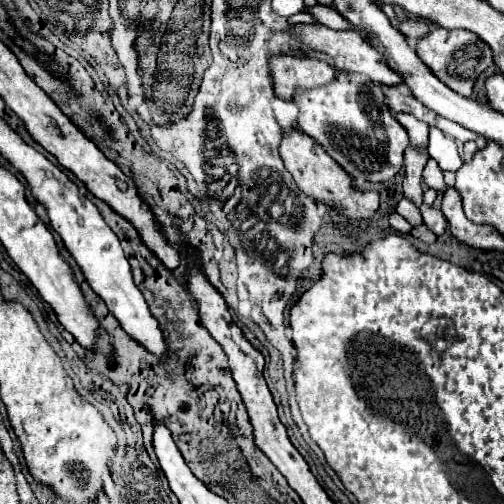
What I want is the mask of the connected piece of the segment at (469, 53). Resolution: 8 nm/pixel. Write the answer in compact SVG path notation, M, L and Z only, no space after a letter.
M436 27L432 33L422 37L416 43L416 53L418 57L430 67L430 71L452 91L460 93L462 97L472 95L472 87L476 77L492 65L492 51L486 43L482 43L474 33L464 31L464 29L442 29Z

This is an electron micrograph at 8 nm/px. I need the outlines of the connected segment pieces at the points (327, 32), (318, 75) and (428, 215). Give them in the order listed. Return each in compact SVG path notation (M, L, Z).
M296 25L296 27L294 27L294 35L296 35L302 43L310 45L312 49L322 51L322 53L328 53L330 57L338 59L346 71L364 73L364 75L368 75L370 79L374 79L376 83L382 83L382 85L386 85L386 87L396 87L396 85L400 85L400 83L404 83L404 81L400 79L400 75L394 73L394 71L388 67L388 63L382 59L382 55L380 55L380 53L368 43L368 39L366 39L364 35L360 35L358 31L334 31L334 29L326 27L326 25Z
M274 55L268 67L272 71L274 91L284 101L292 101L292 93L296 87L320 87L334 79L334 67L330 67L326 61L320 61L308 55Z
M422 205L422 207L420 207L420 213L422 213L422 219L424 219L424 225L426 225L432 233L442 235L442 231L446 231L448 221L446 221L446 217L442 215L442 211L440 211L438 207Z

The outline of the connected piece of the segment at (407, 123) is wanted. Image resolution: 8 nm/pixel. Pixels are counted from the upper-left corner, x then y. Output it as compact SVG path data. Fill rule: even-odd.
M400 113L396 115L398 123L402 123L402 127L408 131L410 135L410 145L412 147L426 147L428 145L428 125L414 119L412 115L406 115L406 113Z

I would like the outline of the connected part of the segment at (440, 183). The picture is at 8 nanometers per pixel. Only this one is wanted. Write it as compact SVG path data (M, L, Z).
M428 159L426 167L424 167L424 181L428 187L432 187L436 193L444 193L448 189L448 185L444 183L442 171L438 167L438 163L434 159Z

